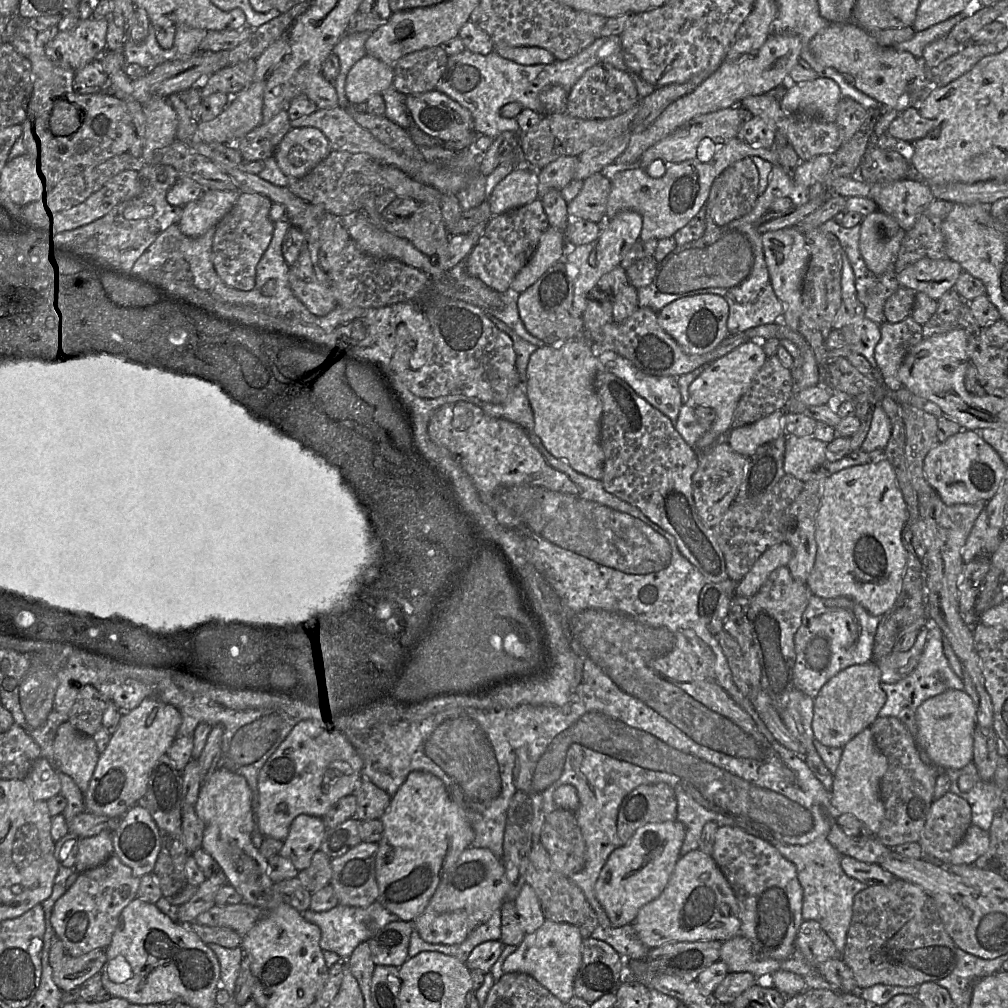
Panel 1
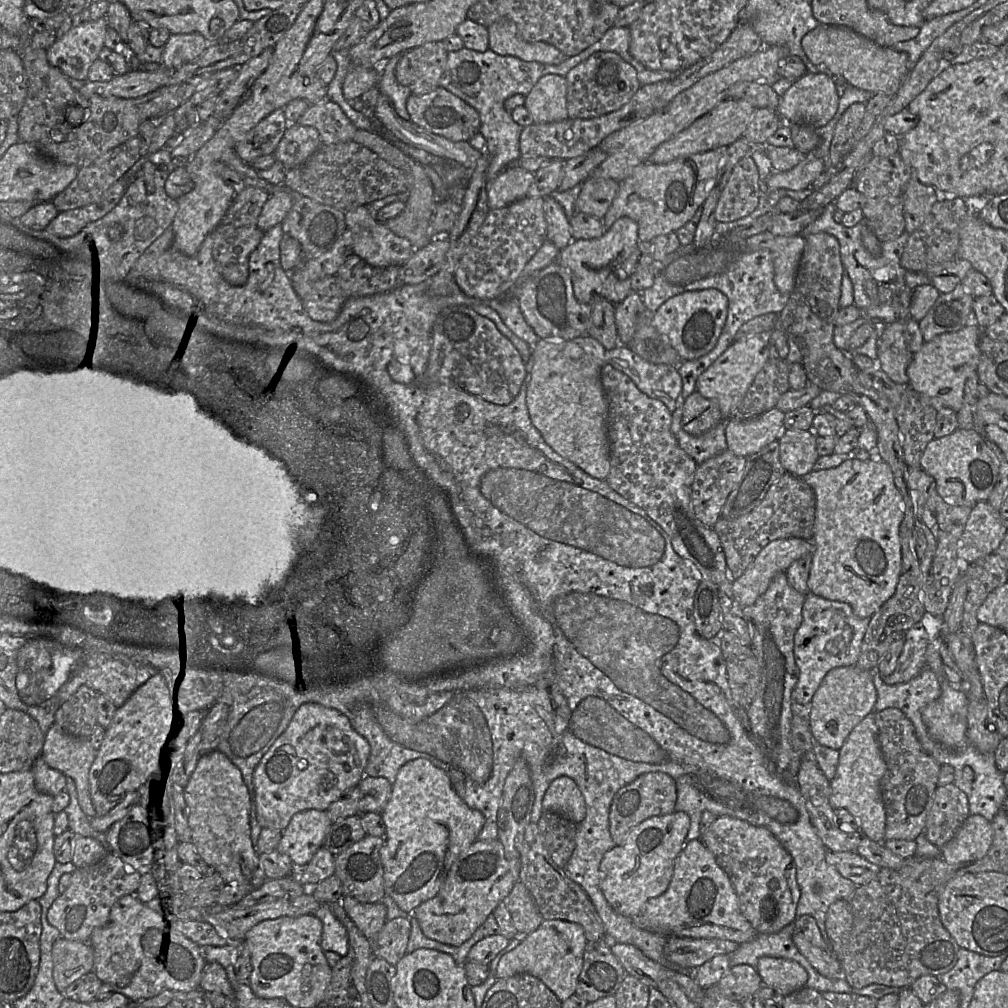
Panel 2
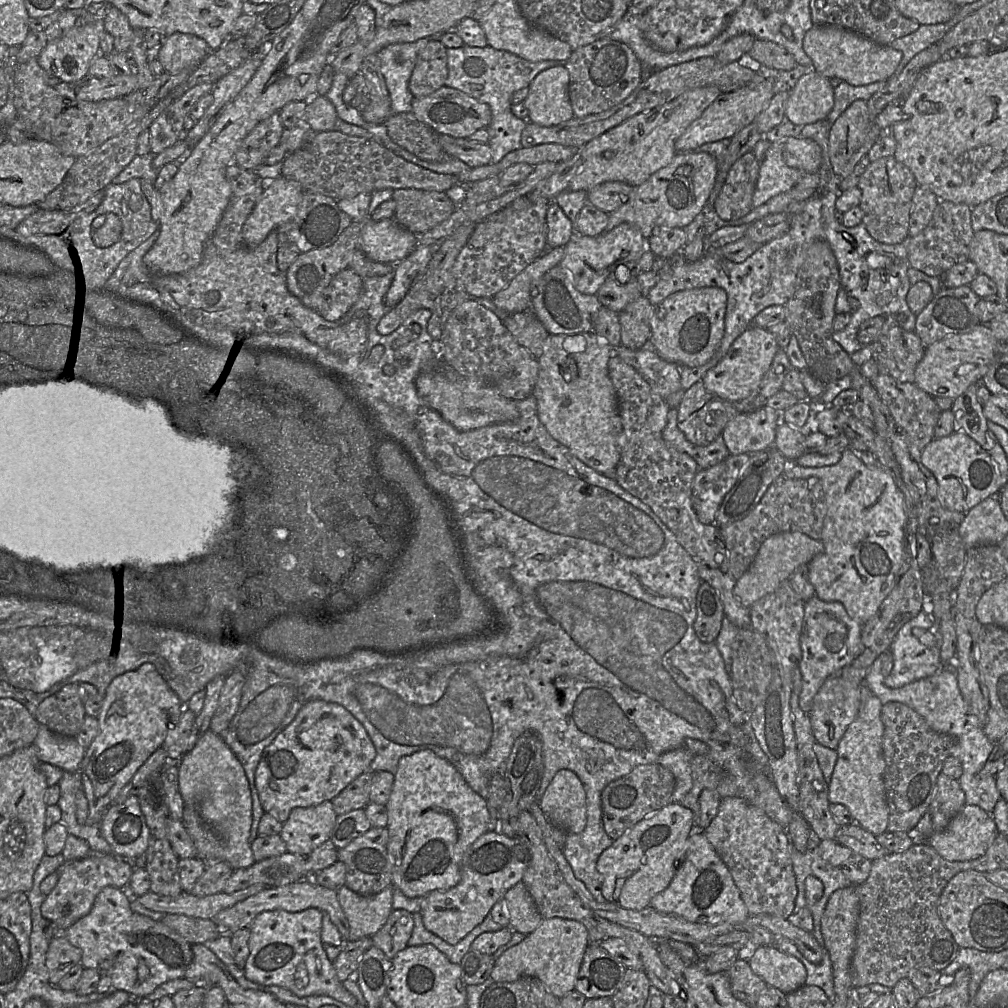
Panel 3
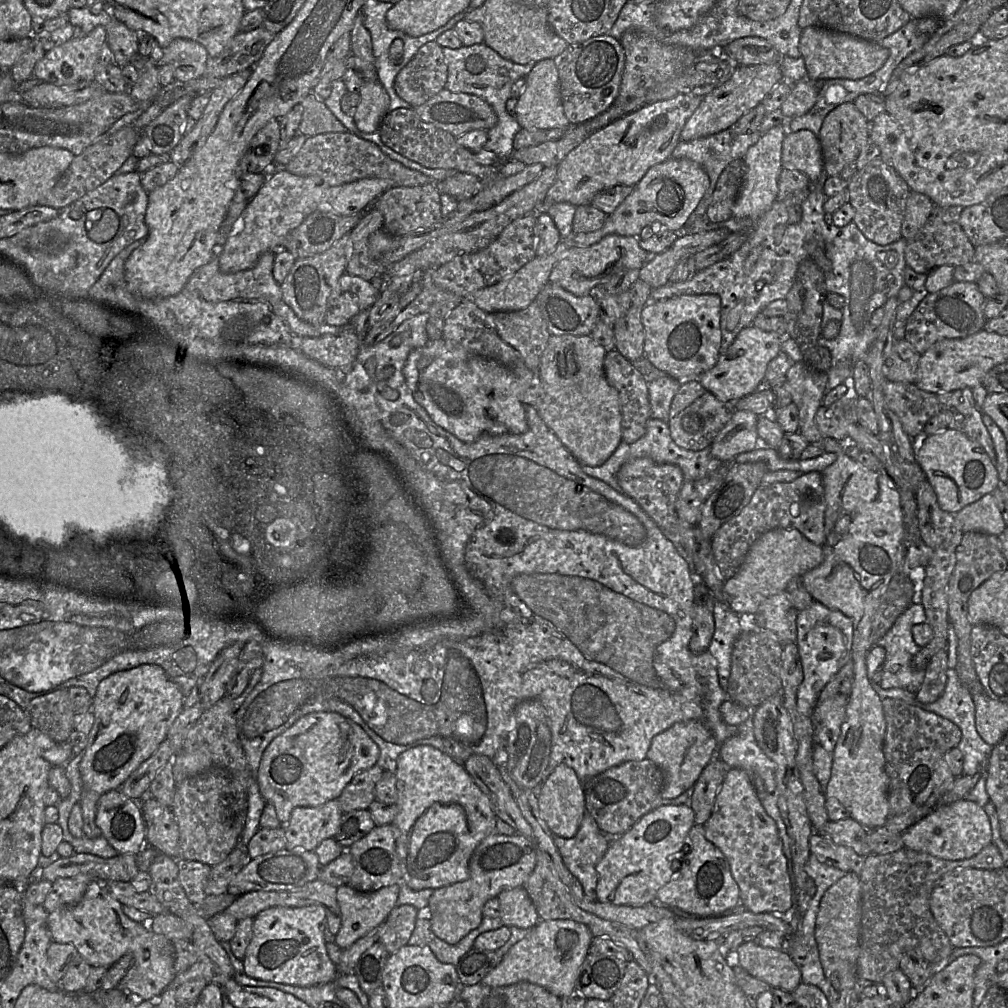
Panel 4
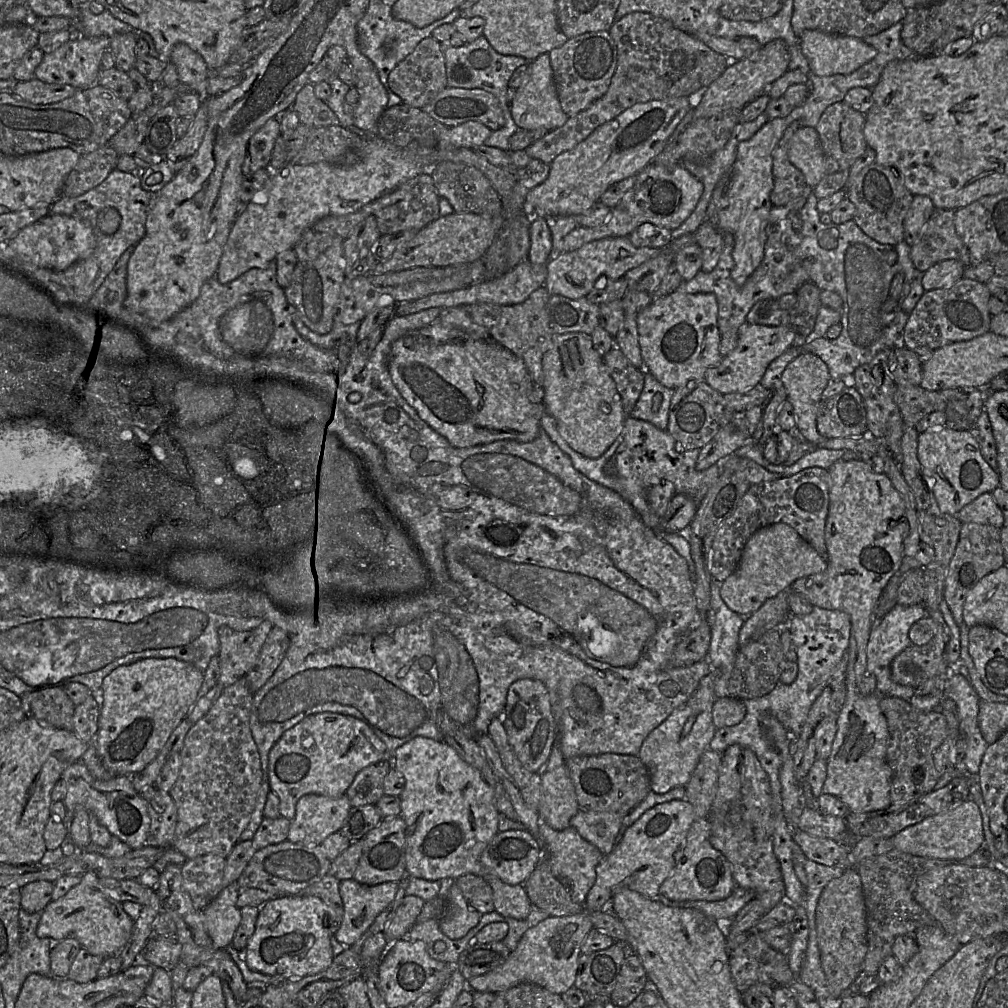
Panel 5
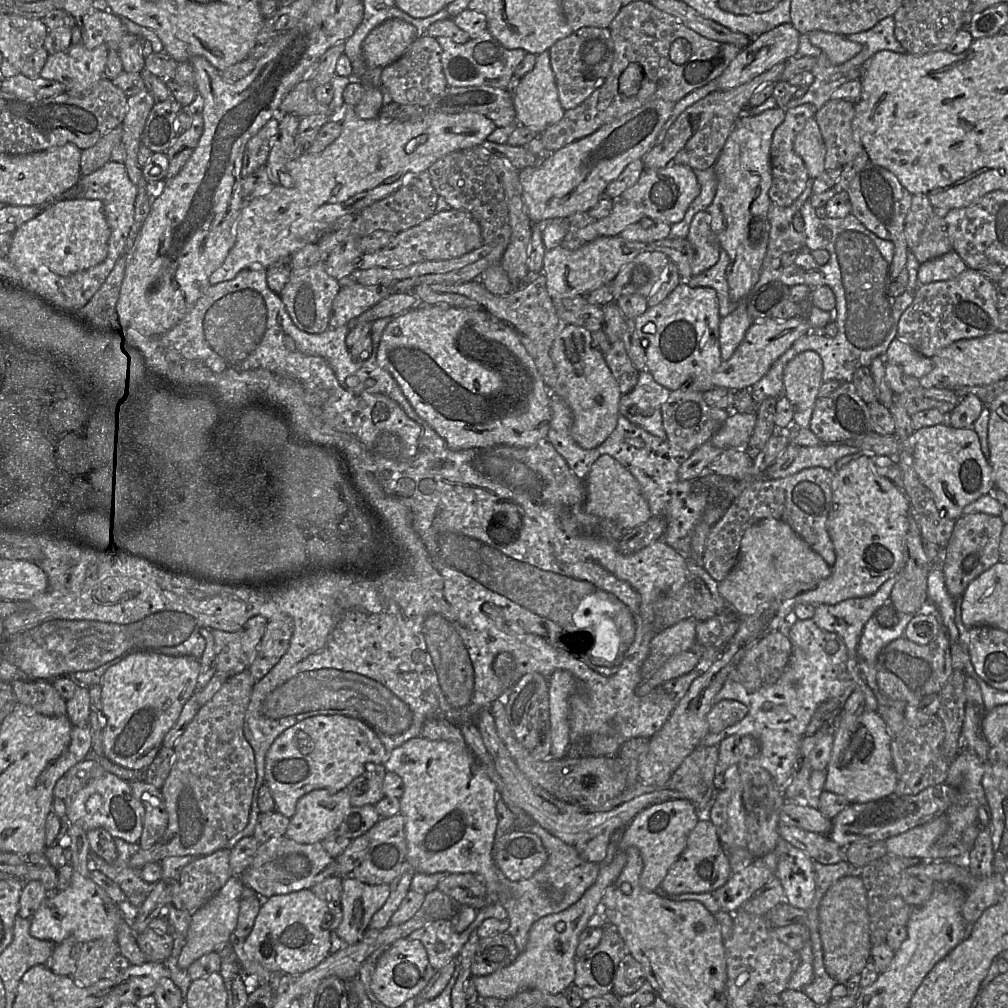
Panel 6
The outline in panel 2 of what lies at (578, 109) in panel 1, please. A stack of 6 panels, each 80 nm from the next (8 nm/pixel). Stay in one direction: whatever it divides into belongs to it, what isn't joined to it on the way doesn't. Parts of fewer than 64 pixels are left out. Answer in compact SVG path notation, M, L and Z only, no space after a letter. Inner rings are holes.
M599 51L573 67L566 75L569 118L596 118L620 109L641 87L636 69L616 52Z

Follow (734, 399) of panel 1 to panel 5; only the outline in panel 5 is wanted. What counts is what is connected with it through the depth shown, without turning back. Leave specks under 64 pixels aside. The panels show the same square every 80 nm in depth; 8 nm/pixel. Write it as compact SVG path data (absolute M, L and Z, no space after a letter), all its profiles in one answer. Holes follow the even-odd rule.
M746 323L738 335L737 346L720 363L710 368L704 381L722 395L748 391L760 384L770 363L790 348L797 337L789 325L765 326Z

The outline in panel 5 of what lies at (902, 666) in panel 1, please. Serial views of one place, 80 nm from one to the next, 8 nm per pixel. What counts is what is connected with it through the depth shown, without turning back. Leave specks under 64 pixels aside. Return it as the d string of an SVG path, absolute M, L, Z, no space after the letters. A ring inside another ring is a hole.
M922 604L910 606L895 605L892 610L881 619L876 619L871 627L866 647L867 674L876 677L876 690L883 697L899 697L909 701L915 694L915 688L896 683L891 677L891 663L893 659L912 643L908 632L918 620L929 617Z

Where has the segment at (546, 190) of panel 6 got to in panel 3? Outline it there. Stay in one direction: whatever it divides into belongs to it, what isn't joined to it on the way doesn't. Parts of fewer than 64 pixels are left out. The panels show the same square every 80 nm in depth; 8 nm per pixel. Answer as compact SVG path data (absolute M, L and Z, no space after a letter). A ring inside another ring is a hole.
M704 86L685 91L670 102L636 114L592 139L578 150L581 165L567 190L588 192L593 187L605 182L622 182L631 186L640 185L651 174L674 159L677 154L675 141L721 93L716 86Z

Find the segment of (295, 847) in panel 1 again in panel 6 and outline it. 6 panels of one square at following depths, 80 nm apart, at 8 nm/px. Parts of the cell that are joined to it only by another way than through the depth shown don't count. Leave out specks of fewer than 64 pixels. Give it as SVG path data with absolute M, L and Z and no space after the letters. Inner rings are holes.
M346 788L336 793L312 790L297 801L285 835L302 844L321 842L339 828L351 807Z

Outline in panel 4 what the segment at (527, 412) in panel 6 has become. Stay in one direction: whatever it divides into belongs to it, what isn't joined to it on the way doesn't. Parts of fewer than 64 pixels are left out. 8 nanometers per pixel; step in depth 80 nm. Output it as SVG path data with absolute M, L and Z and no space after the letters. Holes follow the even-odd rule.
M444 338L429 340L425 346L414 349L410 352L403 368L403 374L407 386L412 392L415 401L427 411L434 423L463 442L474 442L484 434L522 434L527 432L529 429L526 407L518 397L518 382L514 373L508 367L498 363L497 361L468 353L457 343L452 343L451 341L447 341Z

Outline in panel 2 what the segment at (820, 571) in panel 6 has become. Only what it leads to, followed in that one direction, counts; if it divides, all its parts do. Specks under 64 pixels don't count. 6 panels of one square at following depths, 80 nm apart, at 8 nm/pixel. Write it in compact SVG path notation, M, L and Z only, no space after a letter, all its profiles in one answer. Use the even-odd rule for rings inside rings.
M791 537L769 542L744 573L733 581L734 596L742 607L752 605L777 573L785 572L795 560L813 550L812 539Z

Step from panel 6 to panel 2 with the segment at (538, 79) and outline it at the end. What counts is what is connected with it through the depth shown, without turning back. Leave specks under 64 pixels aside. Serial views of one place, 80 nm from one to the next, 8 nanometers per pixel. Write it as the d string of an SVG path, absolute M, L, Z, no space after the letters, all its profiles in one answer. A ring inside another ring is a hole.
M557 74L542 76L524 102L534 124L557 122L569 118L567 110L567 80Z

